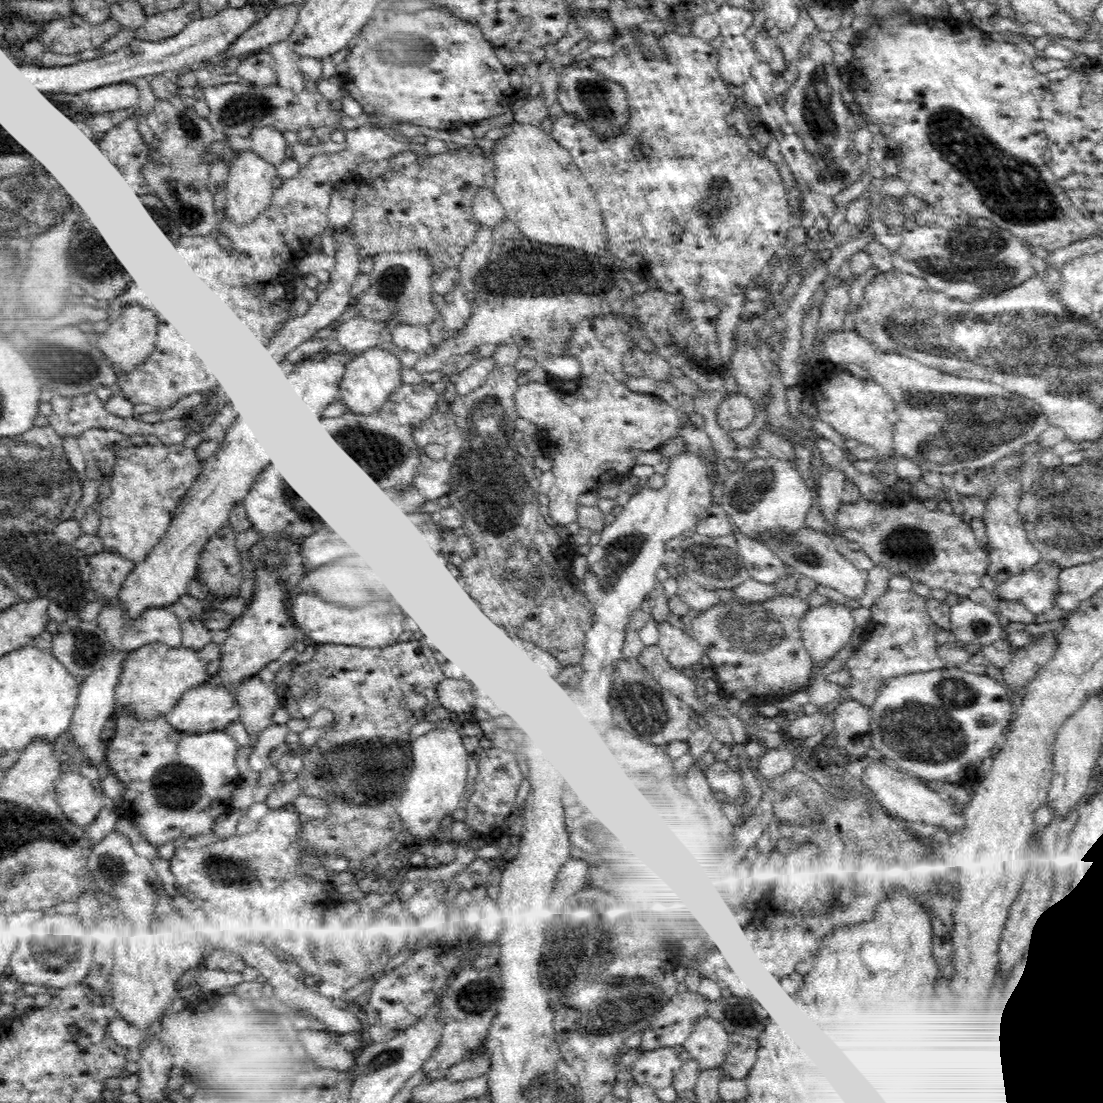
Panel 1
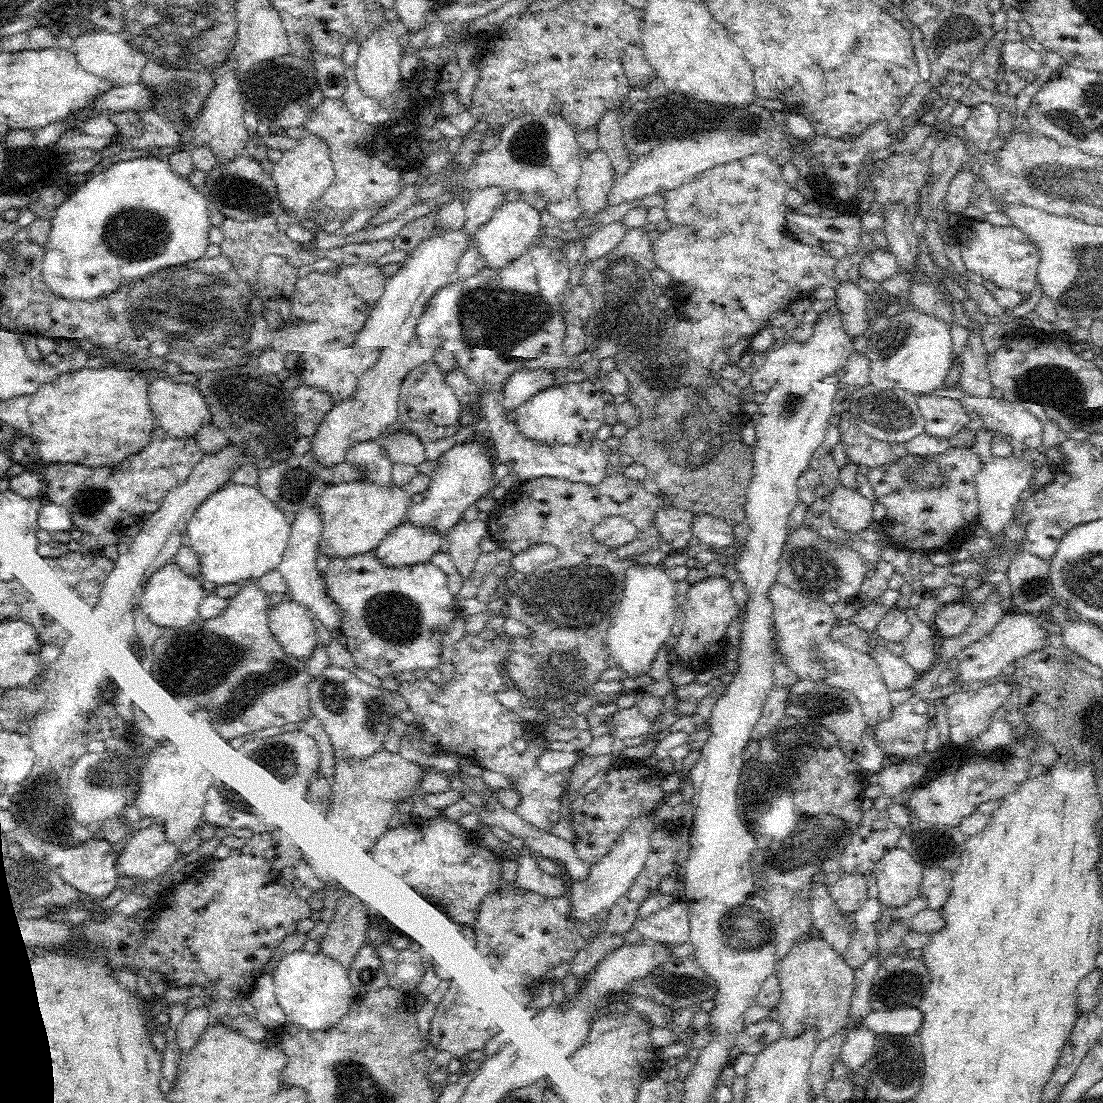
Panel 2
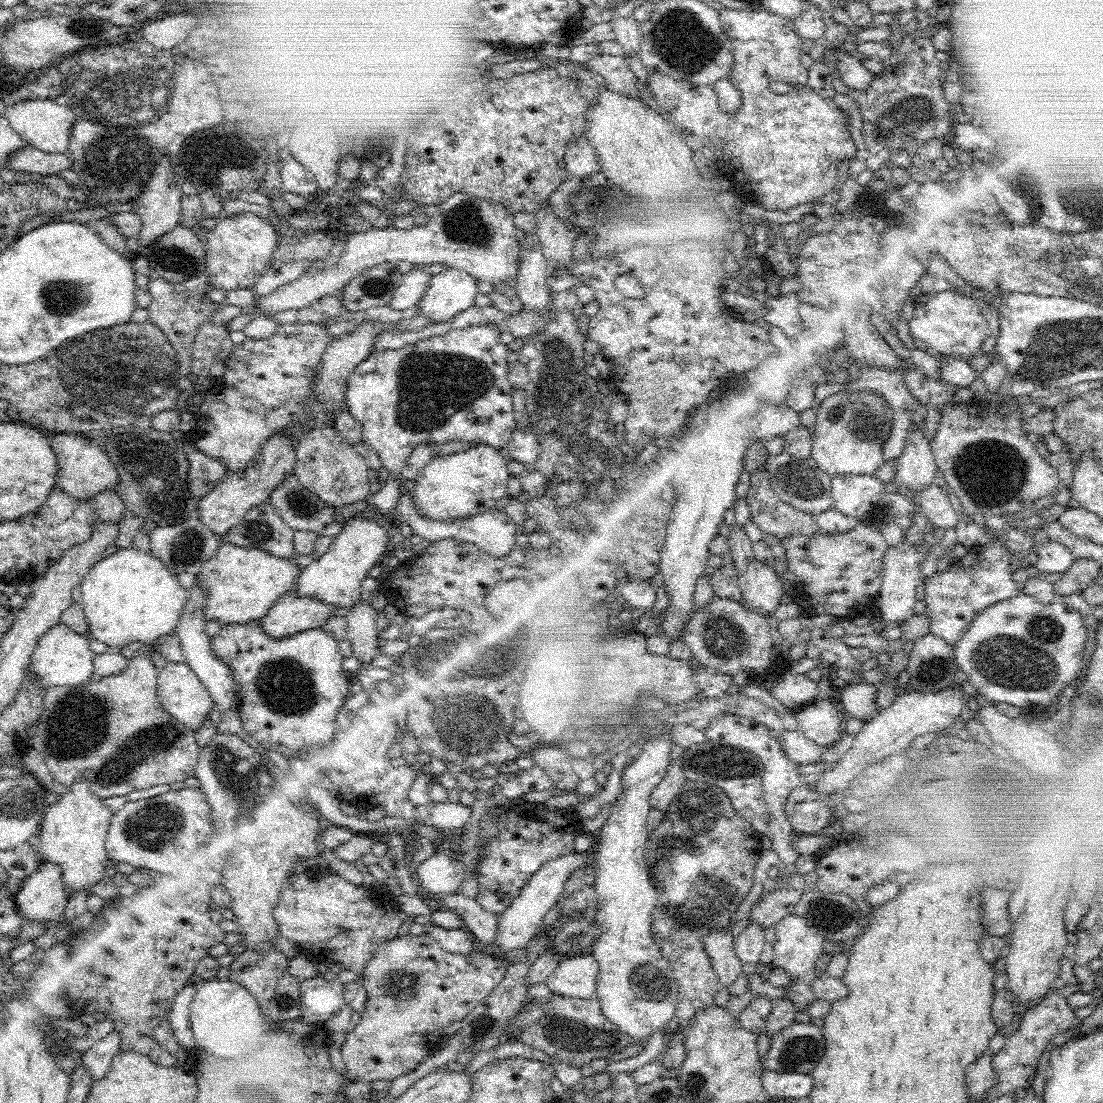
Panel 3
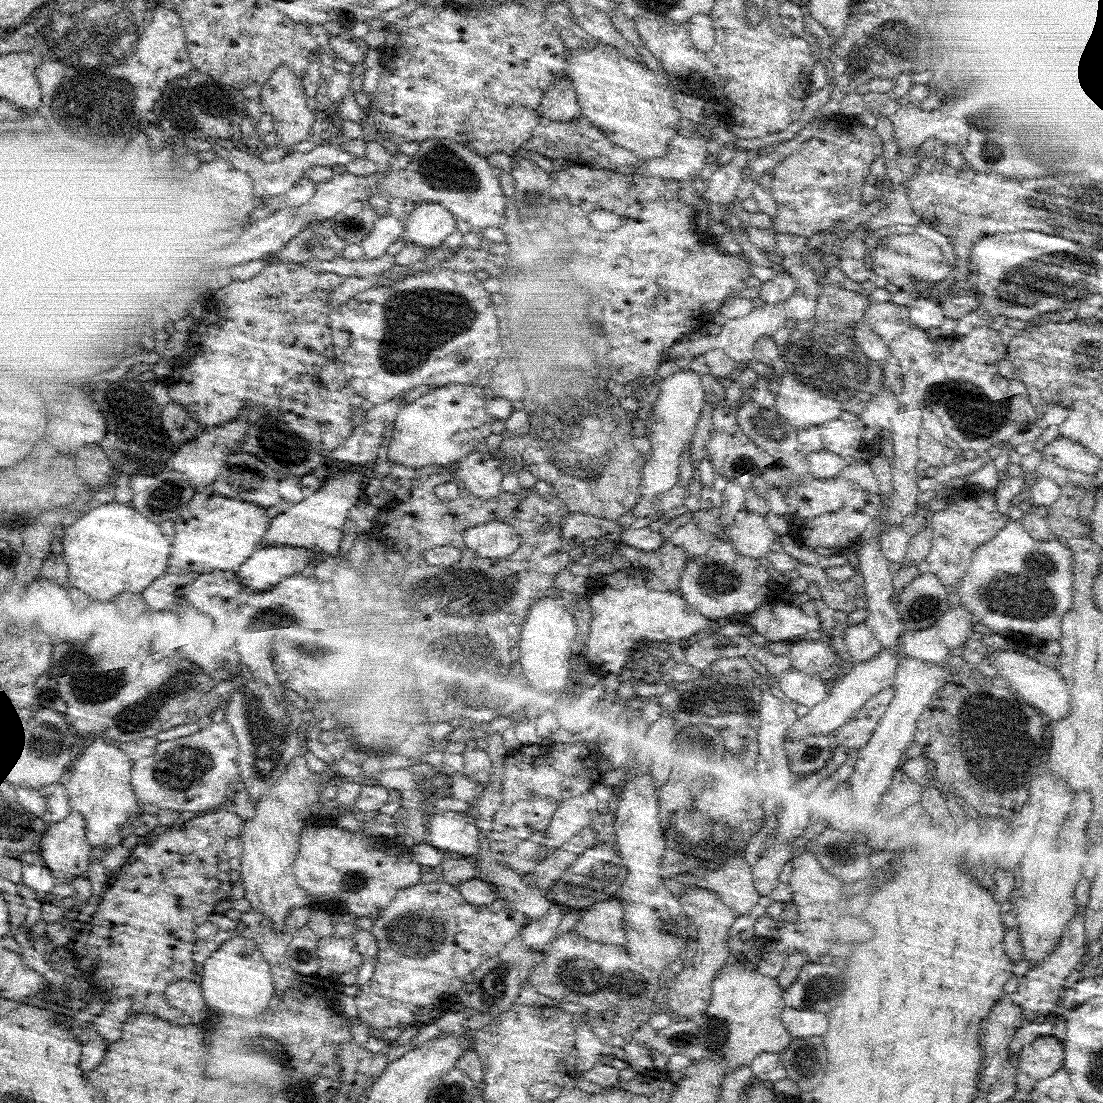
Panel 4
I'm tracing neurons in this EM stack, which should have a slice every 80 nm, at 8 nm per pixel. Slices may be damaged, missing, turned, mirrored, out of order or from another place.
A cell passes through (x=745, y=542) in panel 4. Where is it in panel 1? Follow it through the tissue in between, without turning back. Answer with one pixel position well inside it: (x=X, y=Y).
(x=681, y=651)

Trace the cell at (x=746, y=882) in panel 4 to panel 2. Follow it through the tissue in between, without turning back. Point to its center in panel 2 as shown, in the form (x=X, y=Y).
(x=833, y=926)

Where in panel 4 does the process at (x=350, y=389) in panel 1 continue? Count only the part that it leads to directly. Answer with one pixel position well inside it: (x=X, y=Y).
(x=427, y=226)

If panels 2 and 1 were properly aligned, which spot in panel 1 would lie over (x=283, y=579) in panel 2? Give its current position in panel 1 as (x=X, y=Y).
(x=69, y=750)

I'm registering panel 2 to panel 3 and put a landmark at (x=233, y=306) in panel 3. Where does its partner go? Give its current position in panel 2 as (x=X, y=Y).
(x=299, y=242)

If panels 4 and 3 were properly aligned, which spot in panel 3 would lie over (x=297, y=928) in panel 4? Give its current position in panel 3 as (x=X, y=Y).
(x=281, y=975)

